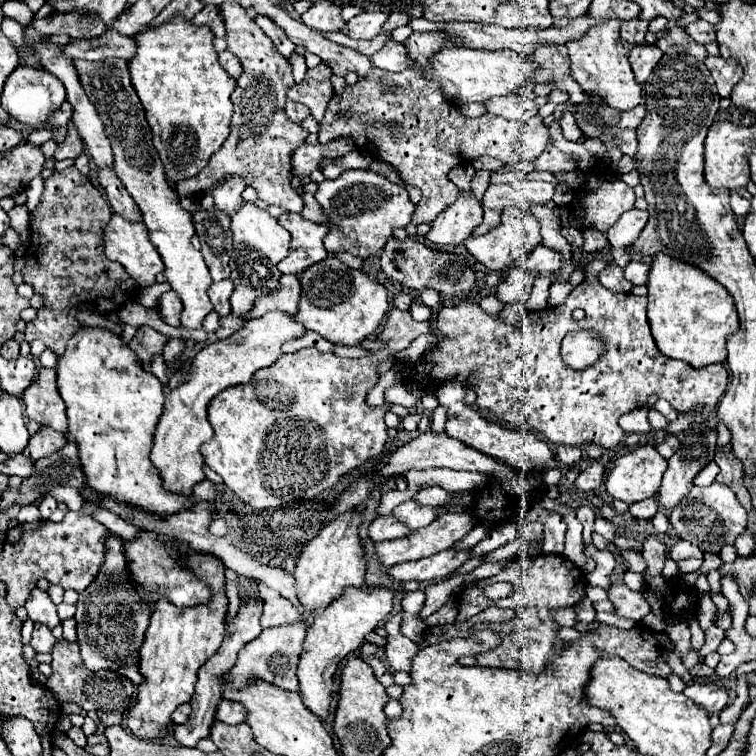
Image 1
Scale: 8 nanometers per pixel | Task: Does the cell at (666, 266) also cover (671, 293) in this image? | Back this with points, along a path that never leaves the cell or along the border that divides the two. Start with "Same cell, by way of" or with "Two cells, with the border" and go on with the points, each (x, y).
Same cell, by way of (667, 280)

